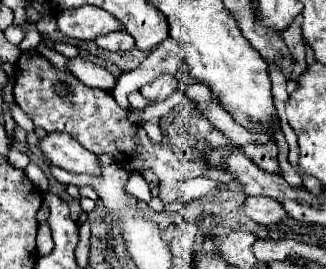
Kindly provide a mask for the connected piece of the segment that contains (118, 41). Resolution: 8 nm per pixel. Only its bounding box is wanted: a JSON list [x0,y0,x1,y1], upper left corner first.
[96,32,134,50]

